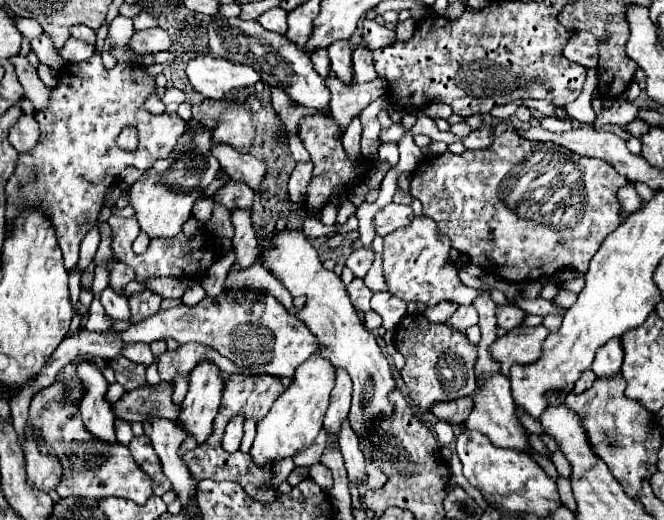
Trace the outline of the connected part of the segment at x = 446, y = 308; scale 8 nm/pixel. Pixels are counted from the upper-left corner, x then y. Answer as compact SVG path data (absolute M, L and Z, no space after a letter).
M438 303L436 307L428 307L424 315L432 323L444 323L456 309L458 309L458 303Z

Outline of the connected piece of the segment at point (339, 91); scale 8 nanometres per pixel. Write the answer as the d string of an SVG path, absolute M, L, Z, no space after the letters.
M334 75L326 77L328 89L332 93L332 101L330 101L330 109L332 109L332 117L338 125L338 137L342 139L344 131L348 129L350 121L362 113L362 109L366 109L372 101L376 101L380 95L386 93L386 83L384 79L376 77L370 83L364 85L352 85L352 87L344 87L344 83L340 83L340 79L336 79Z

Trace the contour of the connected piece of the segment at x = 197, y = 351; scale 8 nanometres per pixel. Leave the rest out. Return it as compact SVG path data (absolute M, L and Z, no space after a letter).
M188 343L188 345L180 345L174 351L166 351L160 355L158 359L160 381L172 381L176 375L188 377L190 371L204 359L213 361L222 372L251 374L250 371L236 366L211 347Z

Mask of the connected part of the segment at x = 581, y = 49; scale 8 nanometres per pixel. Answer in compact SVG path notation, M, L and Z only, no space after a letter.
M588 31L572 33L570 41L564 47L564 57L572 63L578 63L586 69L598 65L598 41Z

